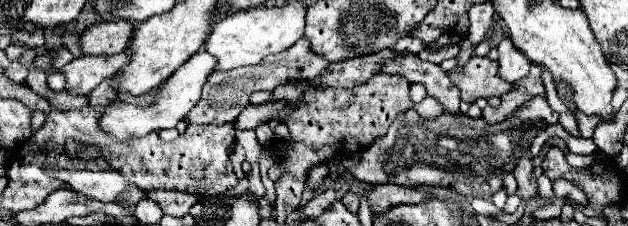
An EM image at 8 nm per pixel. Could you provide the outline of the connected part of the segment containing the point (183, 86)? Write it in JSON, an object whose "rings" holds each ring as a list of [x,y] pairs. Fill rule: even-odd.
{"rings":[[[199,50],[191,60],[187,60],[159,90],[159,96],[155,100],[153,106],[149,108],[137,108],[133,104],[125,104],[125,102],[111,102],[101,118],[101,128],[105,132],[109,132],[111,136],[117,136],[117,140],[125,140],[125,138],[139,138],[145,136],[153,130],[163,130],[163,128],[175,128],[179,120],[183,120],[187,116],[187,112],[193,108],[193,104],[199,102],[201,98],[201,90],[205,86],[205,82],[209,80],[209,76],[215,72],[217,66],[217,58],[211,56],[205,50]]]}

